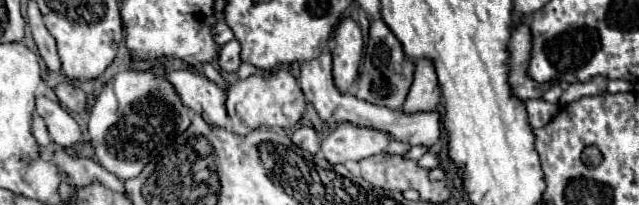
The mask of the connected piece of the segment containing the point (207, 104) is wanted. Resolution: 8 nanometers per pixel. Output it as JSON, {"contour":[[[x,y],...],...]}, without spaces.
{"contour":[[[187,68],[165,72],[165,80],[171,82],[181,102],[193,108],[193,112],[199,112],[207,124],[227,126],[227,110],[225,110],[227,94],[207,76]]]}

